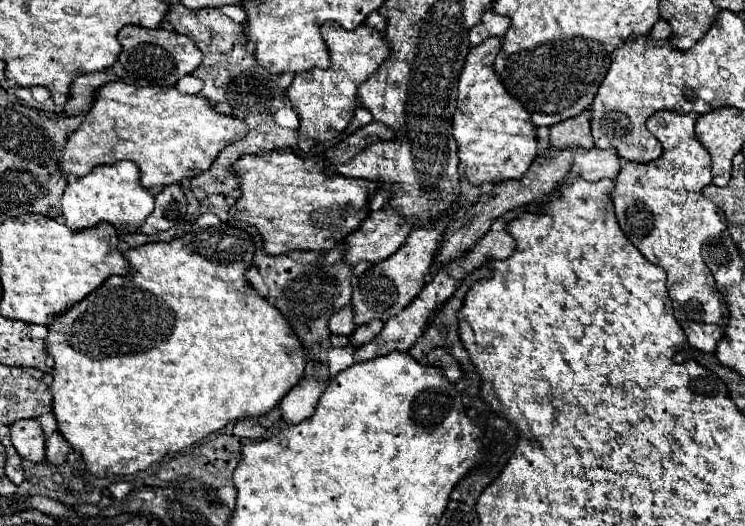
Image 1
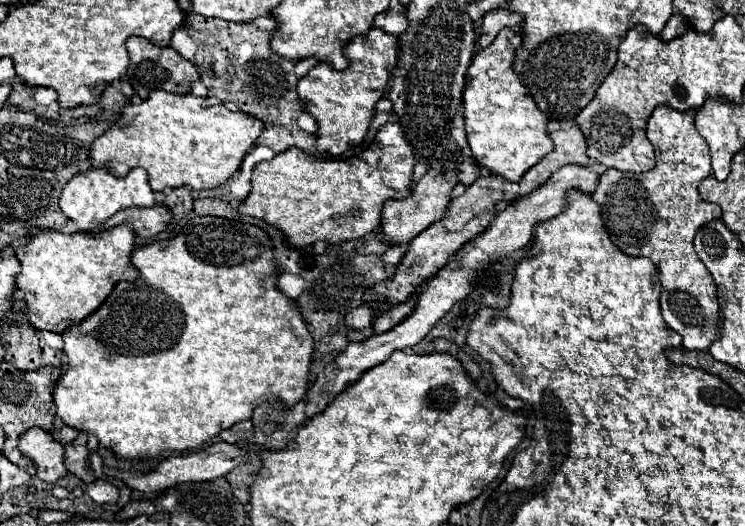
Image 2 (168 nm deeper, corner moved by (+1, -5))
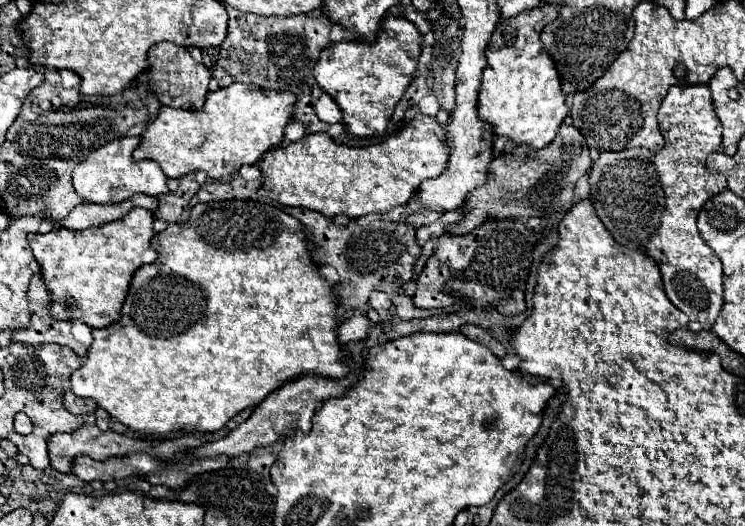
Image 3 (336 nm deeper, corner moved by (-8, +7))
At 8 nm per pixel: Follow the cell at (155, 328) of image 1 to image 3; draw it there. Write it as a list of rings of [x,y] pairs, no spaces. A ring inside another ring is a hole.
[[[230,200],[230,202],[208,202],[196,204],[190,212],[186,224],[170,224],[166,230],[152,238],[152,248],[158,252],[158,258],[150,266],[142,266],[134,272],[130,290],[126,294],[120,320],[106,326],[92,330],[92,346],[88,348],[86,362],[80,370],[72,372],[70,388],[78,398],[92,398],[100,408],[104,408],[112,420],[128,426],[134,432],[142,434],[168,434],[178,430],[188,432],[216,432],[226,422],[242,412],[248,406],[258,406],[272,390],[280,388],[282,384],[296,380],[304,374],[316,374],[326,378],[342,378],[348,374],[346,364],[342,364],[342,344],[336,336],[336,304],[332,302],[332,288],[322,280],[318,270],[312,266],[308,248],[304,244],[304,230],[296,218],[288,216],[286,212],[254,200]]]

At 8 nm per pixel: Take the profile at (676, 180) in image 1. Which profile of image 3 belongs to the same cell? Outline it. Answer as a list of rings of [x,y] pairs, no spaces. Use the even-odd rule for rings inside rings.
[[[672,86],[658,110],[658,124],[662,136],[666,136],[666,146],[662,148],[662,152],[652,154],[652,158],[634,160],[634,150],[600,154],[600,158],[592,164],[590,172],[590,200],[594,202],[598,218],[610,230],[614,240],[618,240],[618,244],[626,248],[646,250],[658,262],[664,290],[670,302],[690,318],[688,328],[692,332],[710,330],[722,310],[722,262],[702,240],[696,228],[696,216],[702,210],[702,204],[710,200],[710,196],[726,190],[726,178],[720,174],[712,174],[706,168],[706,156],[720,150],[722,142],[722,126],[712,108],[712,96],[708,86]]]

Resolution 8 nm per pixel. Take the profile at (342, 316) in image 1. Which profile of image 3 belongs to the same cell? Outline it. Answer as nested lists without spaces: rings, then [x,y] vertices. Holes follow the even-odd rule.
[[[372,292],[370,300],[368,300],[368,306],[374,308],[374,310],[390,310],[392,308],[392,300],[384,292]]]

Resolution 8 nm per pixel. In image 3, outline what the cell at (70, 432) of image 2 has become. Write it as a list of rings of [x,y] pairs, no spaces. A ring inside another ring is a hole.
[[[70,390],[64,392],[64,408],[70,412],[70,414],[76,414],[76,416],[88,416],[88,414],[94,414],[94,410],[98,408],[94,404],[94,400],[88,400],[88,398],[78,398],[74,396]]]

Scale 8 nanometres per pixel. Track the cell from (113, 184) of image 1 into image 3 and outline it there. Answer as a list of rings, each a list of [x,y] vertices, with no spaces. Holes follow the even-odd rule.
[[[126,136],[126,138],[112,140],[106,146],[94,150],[72,172],[72,182],[74,182],[76,194],[82,200],[94,202],[94,204],[118,204],[118,202],[134,196],[138,192],[148,194],[148,196],[166,194],[168,186],[166,186],[166,176],[160,170],[160,164],[152,162],[152,160],[134,162],[132,152],[136,146],[138,146],[138,136],[134,136],[134,138]]]

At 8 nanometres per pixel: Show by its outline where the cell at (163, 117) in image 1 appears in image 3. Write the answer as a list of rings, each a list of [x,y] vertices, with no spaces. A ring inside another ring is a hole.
[[[230,84],[206,94],[202,108],[170,108],[160,106],[156,120],[146,124],[134,160],[156,160],[168,178],[180,178],[202,170],[210,178],[230,176],[244,164],[256,164],[270,148],[282,142],[284,126],[292,118],[296,98],[286,92],[270,92],[250,88],[246,84]]]

